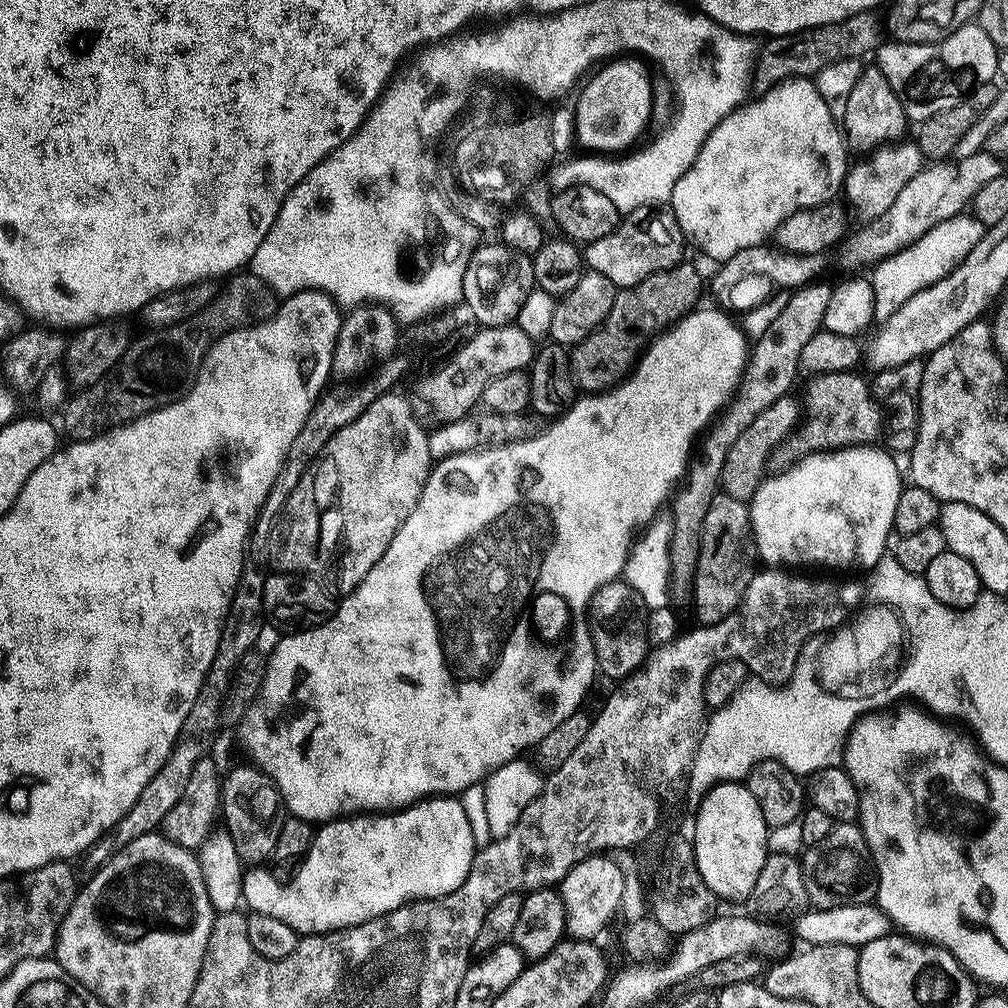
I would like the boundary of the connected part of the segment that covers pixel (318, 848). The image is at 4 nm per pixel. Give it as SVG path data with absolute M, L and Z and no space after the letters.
M438 796L387 814L353 814L330 820L315 829L308 855L299 861L300 869L288 885L279 884L267 872L267 867L249 867L244 872L243 903L249 904L252 912L270 914L270 918L286 922L286 926L305 937L370 922L370 918L398 910L413 900L433 900L445 896L462 886L478 851L468 818L470 812L459 799Z

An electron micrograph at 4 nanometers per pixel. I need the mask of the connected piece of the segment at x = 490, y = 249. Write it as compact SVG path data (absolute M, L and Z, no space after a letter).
M484 242L468 257L464 275L463 303L468 304L477 325L485 328L500 328L515 321L522 302L532 293L536 283L532 269L532 256L524 256L502 242Z

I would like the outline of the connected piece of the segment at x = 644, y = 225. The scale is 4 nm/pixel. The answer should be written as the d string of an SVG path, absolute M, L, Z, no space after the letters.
M654 204L627 213L620 224L606 238L598 238L594 242L583 245L584 263L589 269L610 278L619 290L629 288L650 274L658 274L662 270L670 270L675 264L685 259L684 244L686 237L678 226L678 218L668 204Z

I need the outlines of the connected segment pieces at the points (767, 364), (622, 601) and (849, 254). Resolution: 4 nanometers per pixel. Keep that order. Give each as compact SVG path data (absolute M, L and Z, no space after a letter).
M815 282L795 289L789 295L786 306L782 306L782 314L766 326L761 336L755 337L752 353L748 356L748 365L740 376L740 385L736 393L731 393L722 411L713 419L710 427L703 433L698 447L693 451L688 467L670 500L672 518L672 537L670 538L670 596L673 601L687 601L692 594L692 583L696 577L698 554L700 553L700 531L702 522L706 522L706 510L710 510L710 502L721 491L720 475L722 462L726 462L726 454L730 454L730 446L778 398L789 395L793 390L792 383L800 372L800 359L806 342L814 338L824 327L824 315L830 306L833 285Z
M616 578L611 583L604 583L597 588L588 604L588 623L592 630L596 666L601 677L609 676L612 682L619 682L644 664L650 645L640 595L631 585L625 584L623 579Z
M986 151L970 154L957 159L956 164L952 163L932 162L921 168L917 176L902 186L902 194L898 194L888 210L873 217L864 228L853 231L840 242L834 254L837 266L848 274L866 266L875 267L901 249L910 247L922 238L922 234L934 230L938 222L961 215L971 205L974 194L978 194L986 182L994 182L994 178L1002 174L1001 157L991 156Z

